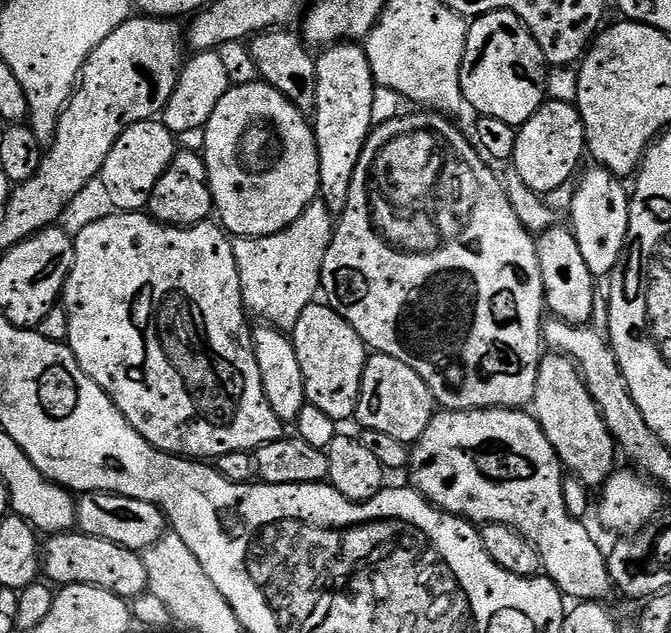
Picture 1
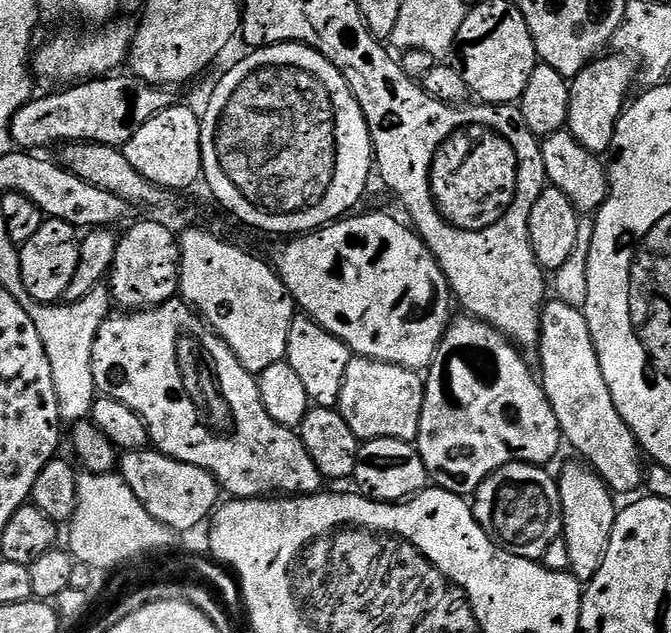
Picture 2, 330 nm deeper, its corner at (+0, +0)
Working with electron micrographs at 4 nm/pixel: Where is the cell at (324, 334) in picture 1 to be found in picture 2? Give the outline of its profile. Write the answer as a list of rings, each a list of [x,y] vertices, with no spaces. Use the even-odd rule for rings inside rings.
[[[303,314],[293,315],[286,359],[301,376],[303,384],[306,385],[309,401],[315,407],[336,408],[339,405],[342,382],[346,378],[346,366],[353,355],[337,336],[327,332],[321,324]]]

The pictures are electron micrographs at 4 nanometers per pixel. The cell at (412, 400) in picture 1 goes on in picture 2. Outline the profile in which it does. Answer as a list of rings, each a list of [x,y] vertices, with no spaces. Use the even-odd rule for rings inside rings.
[[[353,355],[346,366],[338,410],[362,442],[382,438],[412,442],[420,435],[425,383],[425,377],[415,368]]]

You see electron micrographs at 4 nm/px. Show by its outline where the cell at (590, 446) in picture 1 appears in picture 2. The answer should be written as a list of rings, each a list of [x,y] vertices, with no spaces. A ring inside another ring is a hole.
[[[584,462],[576,463],[580,464],[568,464],[558,472],[564,519],[562,539],[566,542],[567,552],[570,553],[568,571],[577,580],[587,582],[594,578],[594,574],[598,574],[598,566],[602,566],[602,558],[606,558],[618,504],[612,501],[614,499],[612,489],[591,466]]]

